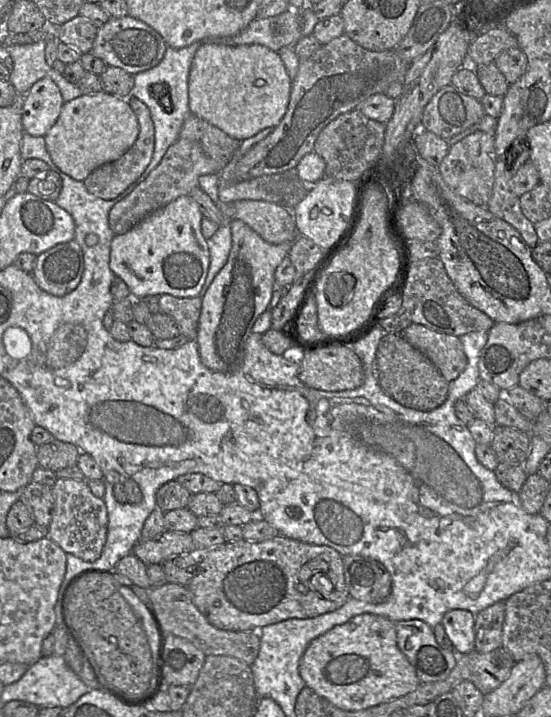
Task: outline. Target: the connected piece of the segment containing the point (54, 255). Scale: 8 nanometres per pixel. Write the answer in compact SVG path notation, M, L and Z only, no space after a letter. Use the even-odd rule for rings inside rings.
M73 239L39 254L31 274L42 290L54 296L64 296L77 288L83 271L83 252Z

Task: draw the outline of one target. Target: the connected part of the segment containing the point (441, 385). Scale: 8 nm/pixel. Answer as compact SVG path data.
M386 333L376 352L377 379L383 391L401 405L430 411L442 405L448 394L448 383L434 364L401 334Z

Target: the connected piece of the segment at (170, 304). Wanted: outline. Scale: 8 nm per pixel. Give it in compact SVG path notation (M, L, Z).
M169 294L159 296L159 307L162 313L171 316L180 331L188 340L196 340L198 323L202 309L202 298L179 298Z

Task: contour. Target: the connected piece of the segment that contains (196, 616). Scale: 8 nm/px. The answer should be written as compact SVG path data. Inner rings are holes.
M166 583L161 587L151 588L146 596L165 636L174 635L186 639L206 656L231 656L248 665L251 665L258 656L260 649L259 631L226 631L216 628L195 606L187 586Z

